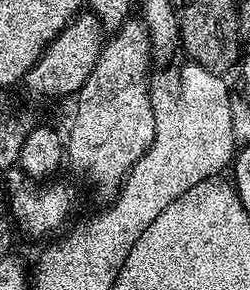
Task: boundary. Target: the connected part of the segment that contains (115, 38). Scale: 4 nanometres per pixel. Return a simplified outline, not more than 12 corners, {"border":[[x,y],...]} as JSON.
{"border":[[131,17],[78,91],[64,159],[105,201],[156,134]]}

